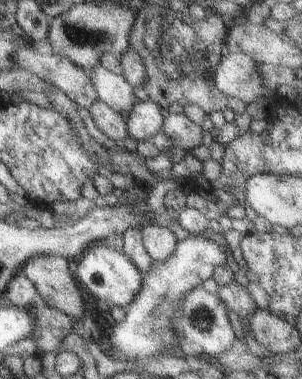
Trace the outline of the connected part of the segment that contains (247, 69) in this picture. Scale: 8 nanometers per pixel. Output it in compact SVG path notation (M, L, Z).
M227 50L216 64L212 81L223 96L231 96L246 103L270 96L259 82L253 59L240 52Z

